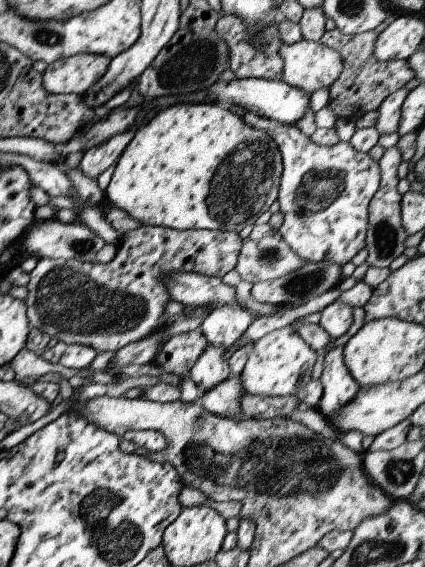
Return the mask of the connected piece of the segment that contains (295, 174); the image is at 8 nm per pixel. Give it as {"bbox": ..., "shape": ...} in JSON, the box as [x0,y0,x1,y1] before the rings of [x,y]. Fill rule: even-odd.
{"bbox":[243,112,381,266],"shape":[[[247,112],[247,114],[243,116],[243,120],[248,126],[263,130],[275,143],[277,143],[277,147],[279,148],[279,151],[281,151],[281,155],[283,157],[283,176],[281,176],[281,180],[279,180],[279,184],[281,186],[279,188],[278,198],[279,205],[281,205],[280,212],[285,215],[285,221],[283,222],[282,227],[278,230],[279,234],[281,234],[282,240],[290,247],[292,252],[295,252],[299,256],[299,259],[303,260],[303,262],[318,262],[327,260],[341,266],[351,262],[356,254],[359,254],[361,250],[366,248],[366,233],[368,232],[368,207],[373,199],[373,196],[375,196],[377,190],[379,190],[381,187],[380,167],[378,162],[371,158],[368,153],[354,150],[347,142],[339,142],[331,147],[314,144],[313,140],[311,140],[309,136],[303,134],[303,132],[301,132],[296,125],[285,125],[264,117],[259,117],[253,112]]]}

